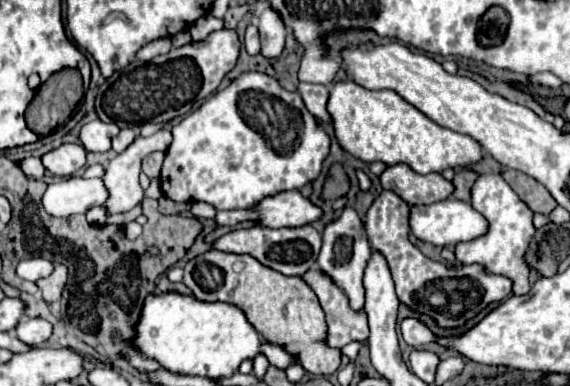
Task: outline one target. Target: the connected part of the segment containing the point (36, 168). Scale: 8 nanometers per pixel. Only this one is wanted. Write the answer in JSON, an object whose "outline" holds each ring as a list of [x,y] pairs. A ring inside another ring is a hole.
{"outline":[[[28,156],[28,158],[18,160],[18,166],[20,166],[20,170],[22,170],[26,176],[30,176],[30,178],[40,180],[40,178],[44,176],[42,162],[40,162],[40,158],[36,158],[36,156]]]}

